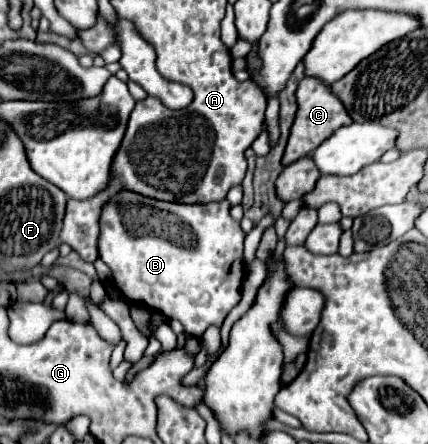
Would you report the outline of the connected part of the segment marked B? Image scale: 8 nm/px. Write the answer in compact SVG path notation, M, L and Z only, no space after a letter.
M122 190L106 202L100 214L98 252L112 270L118 292L128 302L146 304L148 308L162 312L166 318L180 320L190 336L204 334L210 324L222 326L228 312L240 302L240 286L244 278L242 242L244 232L240 230L240 222L232 220L230 204L226 200L190 206Z

